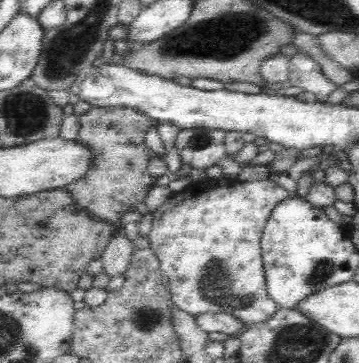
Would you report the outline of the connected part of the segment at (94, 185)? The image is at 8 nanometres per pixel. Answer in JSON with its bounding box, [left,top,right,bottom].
[66,107,155,225]

